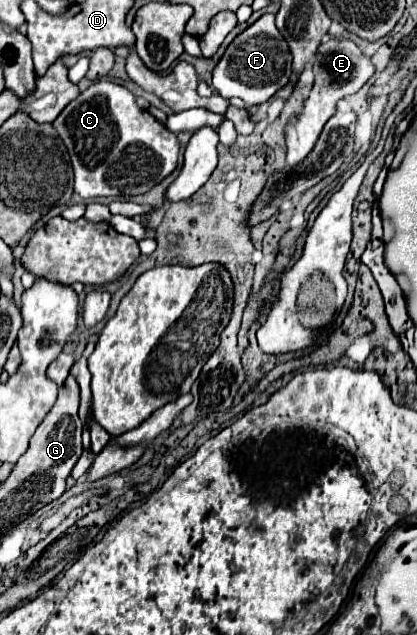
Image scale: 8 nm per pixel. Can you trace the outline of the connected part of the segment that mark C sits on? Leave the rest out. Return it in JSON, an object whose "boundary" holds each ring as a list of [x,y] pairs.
{"boundary":[[[108,79],[94,81],[78,99],[64,107],[52,125],[70,153],[74,191],[82,199],[116,197],[120,187],[124,187],[124,195],[142,195],[170,175],[178,163],[176,135],[140,109],[126,87]]]}

